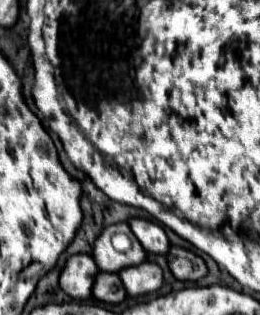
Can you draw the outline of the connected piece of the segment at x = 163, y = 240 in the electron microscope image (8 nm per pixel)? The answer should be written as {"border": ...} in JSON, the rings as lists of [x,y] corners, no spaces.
{"border":[[[130,218],[128,226],[148,254],[166,254],[168,252],[170,242],[160,224],[144,220],[144,218]]]}

